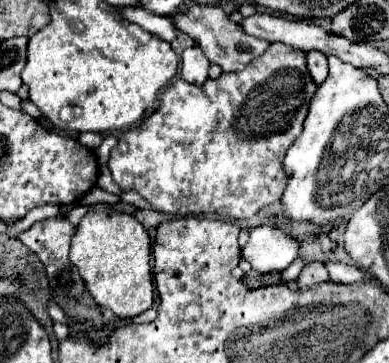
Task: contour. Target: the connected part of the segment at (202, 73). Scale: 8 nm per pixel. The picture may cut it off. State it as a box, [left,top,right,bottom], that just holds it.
[181,46,209,84]

